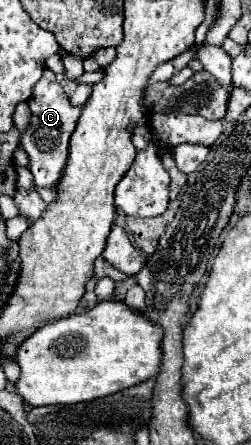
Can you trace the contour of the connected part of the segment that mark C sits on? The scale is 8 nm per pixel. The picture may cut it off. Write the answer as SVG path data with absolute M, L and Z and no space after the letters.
M44 69L40 81L34 85L28 105L30 105L30 129L22 133L22 149L30 157L30 171L34 175L34 187L56 189L68 161L68 141L76 129L82 107L74 107L70 103L68 95L64 93L62 85L56 81L50 69Z

